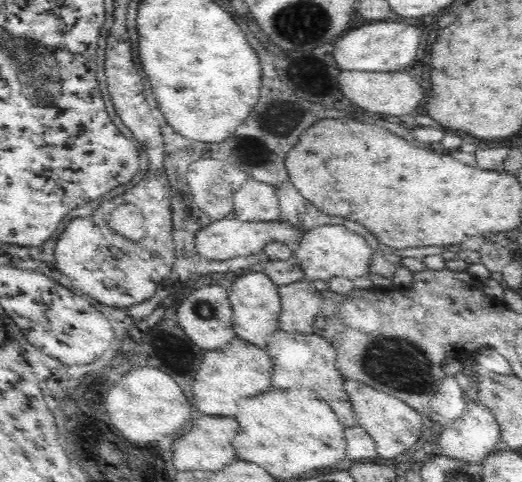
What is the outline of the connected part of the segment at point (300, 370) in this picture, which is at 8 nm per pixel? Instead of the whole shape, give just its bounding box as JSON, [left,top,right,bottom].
[264,329,357,427]

